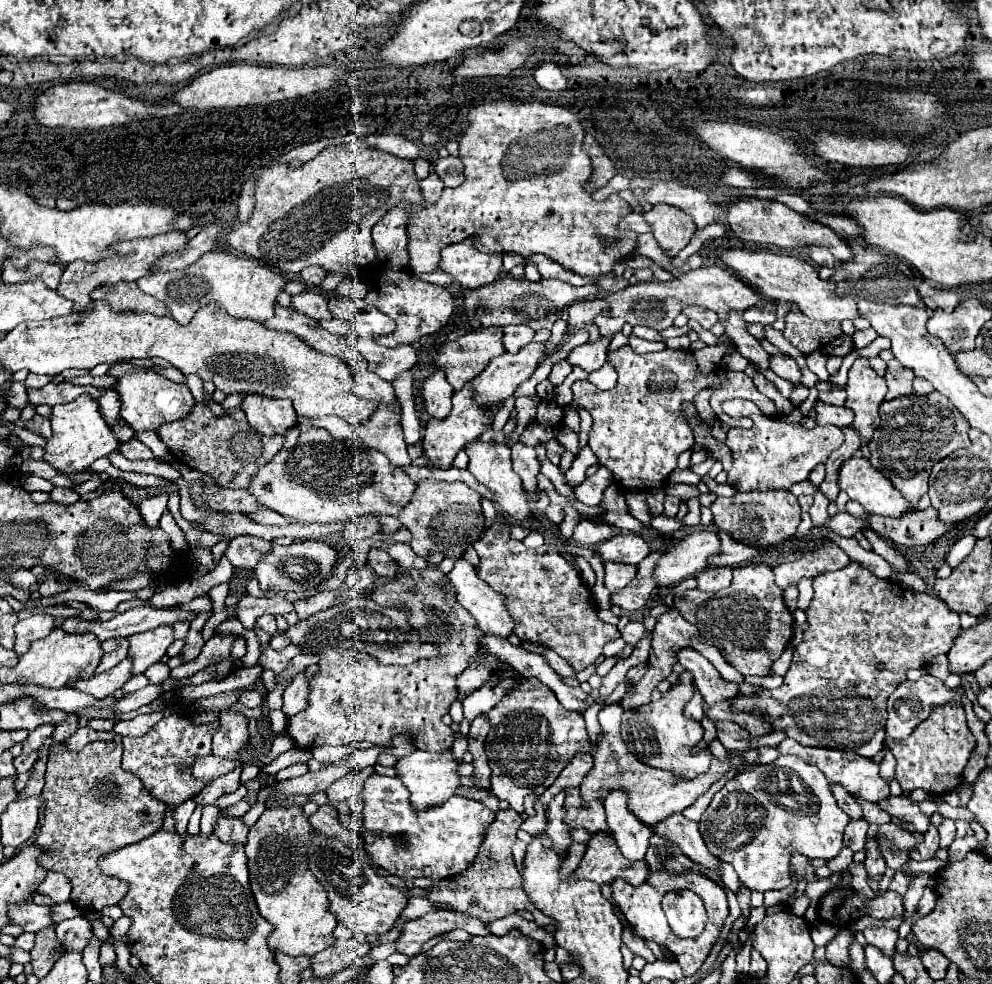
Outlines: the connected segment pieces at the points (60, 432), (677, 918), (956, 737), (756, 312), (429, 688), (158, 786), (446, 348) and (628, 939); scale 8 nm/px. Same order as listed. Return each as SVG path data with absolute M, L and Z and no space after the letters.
M82 394L68 404L54 406L52 414L50 414L50 424L52 424L54 436L50 440L46 440L42 460L48 462L52 468L56 468L62 474L86 472L94 460L104 458L110 452L118 450L118 442L116 442L110 426L104 422L104 418L98 412L96 402L92 402L92 398L88 398L88 394Z
M690 890L668 892L662 900L668 924L678 938L696 938L704 930L704 904Z
M956 688L952 702L936 706L932 714L914 728L914 732L904 740L886 740L892 756L896 758L896 780L904 792L922 788L930 794L946 794L962 784L962 772L968 764L972 750L976 748L976 738L966 726L966 714L962 710L962 688Z
M766 302L762 308L752 308L752 310L746 310L744 314L744 320L748 324L762 324L762 326L768 326L776 320L776 306L774 302Z
M424 568L424 570L406 570L406 574L414 580L412 588L406 588L406 586L404 586L402 582L398 582L398 580L390 580L390 582L382 582L382 584L378 584L378 586L376 586L376 588L374 588L369 594L369 597L380 606L396 606L396 608L408 610L408 612L410 612L410 616L408 616L408 626L412 626L412 628L420 628L420 640L422 640L422 642L428 642L428 644L436 644L438 650L440 650L440 656L434 658L434 660L418 660L418 662L414 662L414 664L410 664L410 666L384 666L384 664L380 664L376 658L372 658L370 654L366 654L364 650L356 650L356 648L335 649L331 646L325 647L320 653L320 674L318 674L314 680L308 682L308 684L310 684L308 708L306 708L304 712L300 712L300 714L296 714L296 716L292 716L292 718L288 720L288 734L292 736L292 740L296 742L296 746L300 746L300 748L316 748L316 746L322 746L322 744L342 746L342 744L362 742L362 740L372 742L374 746L386 746L386 744L390 744L392 738L398 736L398 734L402 734L402 736L414 736L414 738L420 736L420 750L428 750L428 752L442 752L442 750L446 750L446 748L450 748L450 746L454 744L454 732L450 730L450 726L446 726L446 724L442 722L442 716L448 714L450 704L458 698L456 678L458 678L458 676L470 666L470 660L476 656L476 650L480 648L480 642L482 642L482 638L484 638L484 632L476 626L476 620L468 614L468 610L464 610L464 608L456 602L456 596L452 594L452 586L450 586L450 582L448 582L448 578L446 578L446 574L444 574L442 570L438 570L438 568Z
M176 704L180 710L170 712L168 716L164 716L146 736L124 736L122 744L124 744L124 756L122 756L122 768L126 772L136 774L144 788L160 802L164 802L166 806L180 806L184 800L194 798L194 794L200 794L200 790L204 790L210 780L196 780L192 776L192 762L198 756L208 756L212 754L212 736L216 734L220 722L214 720L210 724L198 724L192 720L192 712L188 712L186 708L182 708L180 704Z
M490 326L490 328L478 328L468 336L460 336L458 340L446 342L444 346L440 346L436 358L434 358L434 370L442 370L446 372L446 380L452 382L454 390L462 390L464 384L468 384L470 380L474 380L484 366L488 366L488 362L500 354L504 354L504 346L502 346L502 328L498 326Z
M624 928L622 933L622 942L635 955L641 955L647 961L647 963L652 963L656 960L656 957L647 946L645 940L635 934L630 928Z

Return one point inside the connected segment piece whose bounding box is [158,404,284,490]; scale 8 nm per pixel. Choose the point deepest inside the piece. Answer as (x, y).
(229, 450)

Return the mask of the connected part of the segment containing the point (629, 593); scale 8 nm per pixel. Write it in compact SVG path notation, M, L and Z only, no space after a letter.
M652 552L650 558L644 558L644 562L638 564L636 578L626 588L610 594L612 606L632 612L632 610L640 610L646 604L646 600L650 598L650 592L656 588L656 582L652 578L652 570L654 570L654 564L660 558L660 554L662 552Z

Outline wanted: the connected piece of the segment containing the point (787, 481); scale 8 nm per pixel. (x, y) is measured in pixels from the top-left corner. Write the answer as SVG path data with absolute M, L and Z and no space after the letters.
M728 400L722 404L722 410L728 416L752 418L754 426L750 430L744 428L730 428L726 446L732 454L732 468L728 472L726 484L736 488L738 492L750 490L788 490L792 484L802 482L808 474L818 466L824 464L826 458L838 450L844 442L844 434L836 426L814 426L804 428L802 424L788 424L782 422L780 416L766 416L762 414L754 402L748 400Z

